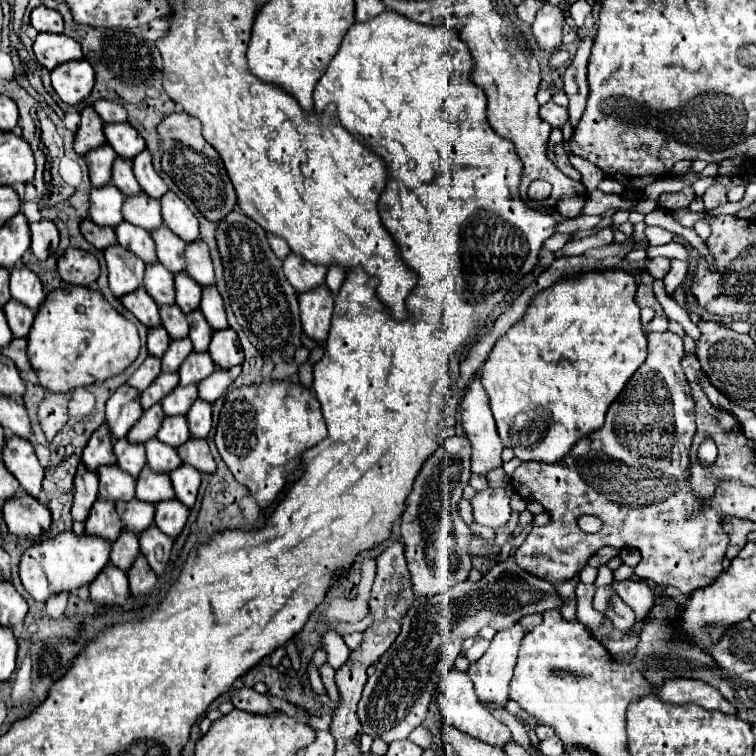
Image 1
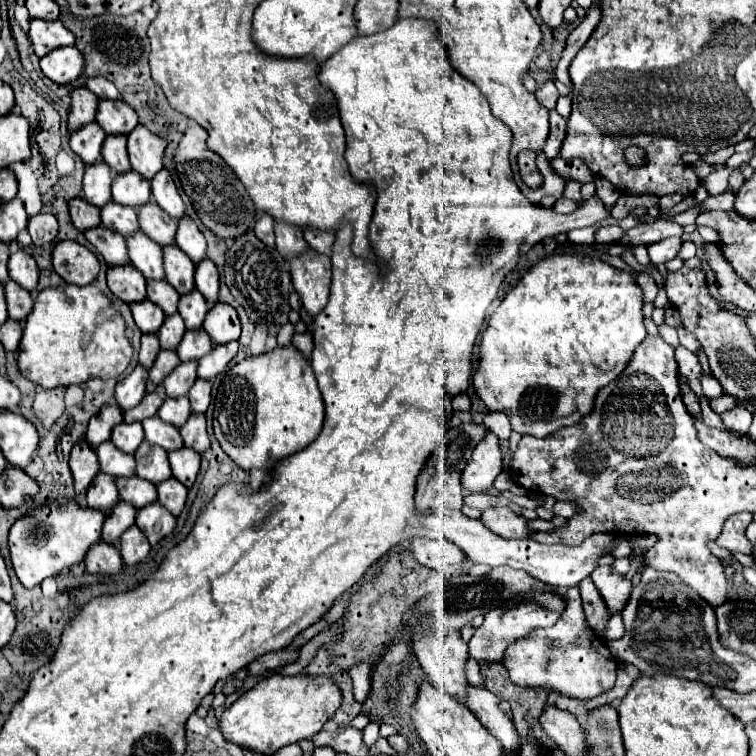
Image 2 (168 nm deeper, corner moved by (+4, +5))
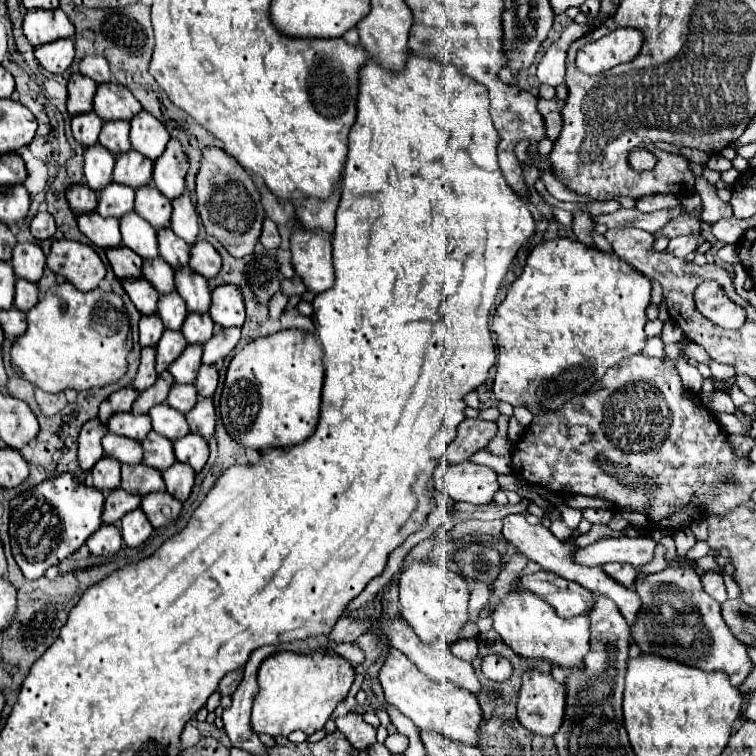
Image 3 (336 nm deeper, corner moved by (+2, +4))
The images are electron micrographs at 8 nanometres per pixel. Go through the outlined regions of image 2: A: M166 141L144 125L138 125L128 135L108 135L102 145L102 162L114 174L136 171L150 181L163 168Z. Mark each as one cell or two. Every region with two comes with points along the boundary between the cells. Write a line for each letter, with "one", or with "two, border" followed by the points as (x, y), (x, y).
A: two, border (127, 136), (126, 152), (131, 169)

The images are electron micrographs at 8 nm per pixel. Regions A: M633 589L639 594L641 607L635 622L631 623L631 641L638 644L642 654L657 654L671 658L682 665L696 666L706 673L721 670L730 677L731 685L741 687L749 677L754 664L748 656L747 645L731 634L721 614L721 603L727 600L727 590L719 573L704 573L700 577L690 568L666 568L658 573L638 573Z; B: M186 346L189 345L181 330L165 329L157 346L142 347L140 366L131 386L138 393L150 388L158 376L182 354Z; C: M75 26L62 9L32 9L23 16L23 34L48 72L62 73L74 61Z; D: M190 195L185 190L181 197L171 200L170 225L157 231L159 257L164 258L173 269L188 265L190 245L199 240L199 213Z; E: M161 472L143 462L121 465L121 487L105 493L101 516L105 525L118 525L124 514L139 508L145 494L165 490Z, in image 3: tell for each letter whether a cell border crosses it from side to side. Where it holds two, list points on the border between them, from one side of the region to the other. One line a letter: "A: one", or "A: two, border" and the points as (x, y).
A: two, border (701, 577), (703, 589), (720, 603)
B: two, border (155, 347), (154, 368), (158, 375)
C: two, border (72, 39), (60, 38), (34, 47)
D: two, border (168, 228), (179, 236), (189, 245)
E: two, border (120, 487), (132, 493), (143, 496)

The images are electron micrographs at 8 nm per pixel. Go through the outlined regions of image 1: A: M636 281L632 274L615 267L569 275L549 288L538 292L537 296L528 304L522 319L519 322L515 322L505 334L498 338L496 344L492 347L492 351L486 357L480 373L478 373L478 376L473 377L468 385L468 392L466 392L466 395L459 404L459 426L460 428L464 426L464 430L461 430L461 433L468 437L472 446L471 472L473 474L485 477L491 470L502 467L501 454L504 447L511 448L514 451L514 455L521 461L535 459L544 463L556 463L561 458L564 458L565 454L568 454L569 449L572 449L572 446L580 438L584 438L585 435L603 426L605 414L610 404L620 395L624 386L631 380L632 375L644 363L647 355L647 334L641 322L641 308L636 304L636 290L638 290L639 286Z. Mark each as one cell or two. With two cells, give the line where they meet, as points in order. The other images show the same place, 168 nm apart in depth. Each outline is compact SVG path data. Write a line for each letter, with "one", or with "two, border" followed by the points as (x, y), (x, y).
A: two, border (478, 376), (479, 385), (488, 398), (497, 433), (505, 446)

